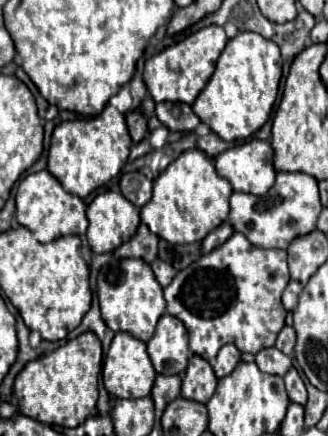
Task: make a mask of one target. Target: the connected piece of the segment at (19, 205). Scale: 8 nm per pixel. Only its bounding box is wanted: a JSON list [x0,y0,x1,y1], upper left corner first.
[16,170,88,242]

